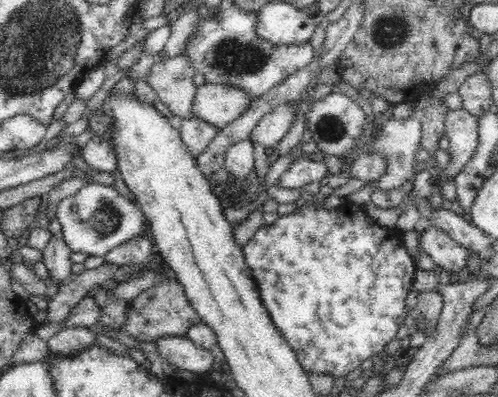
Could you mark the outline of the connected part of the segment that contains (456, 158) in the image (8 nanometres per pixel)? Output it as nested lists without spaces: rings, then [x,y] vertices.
[[[450,110],[445,121],[445,136],[449,139],[448,164],[439,169],[436,156],[430,156],[427,167],[433,173],[434,182],[442,186],[445,182],[455,180],[464,172],[468,162],[478,152],[480,120],[469,115],[466,110]]]

